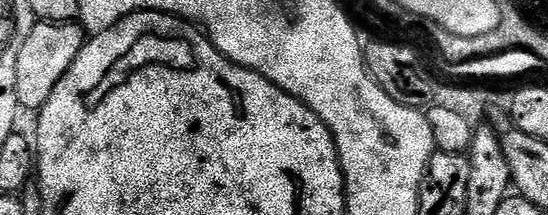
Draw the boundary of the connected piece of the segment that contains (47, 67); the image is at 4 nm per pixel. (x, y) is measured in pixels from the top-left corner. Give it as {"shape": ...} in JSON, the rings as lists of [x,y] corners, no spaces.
{"shape":[[[36,23],[30,35],[22,43],[18,51],[18,67],[16,68],[16,104],[21,110],[39,111],[54,95],[54,87],[58,87],[58,79],[70,71],[74,59],[82,51],[86,33],[76,23]]]}

